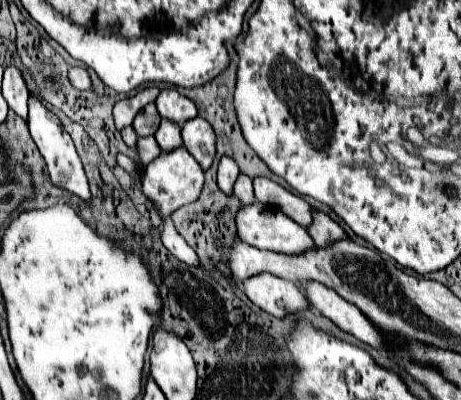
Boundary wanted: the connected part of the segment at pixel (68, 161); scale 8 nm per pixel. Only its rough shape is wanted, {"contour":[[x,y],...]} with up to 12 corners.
{"contour":[[30,97],[30,135],[54,185],[90,201],[60,119]]}

